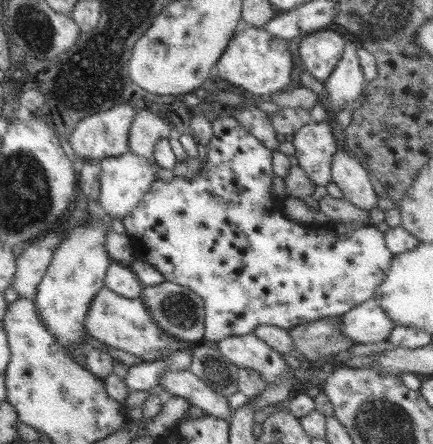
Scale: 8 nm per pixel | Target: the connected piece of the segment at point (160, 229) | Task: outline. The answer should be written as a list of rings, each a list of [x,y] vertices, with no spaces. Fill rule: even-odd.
[[[218,113],[217,118],[211,122],[212,137],[207,143],[207,162],[201,167],[200,173],[193,175],[190,179],[174,176],[169,180],[156,180],[152,187],[143,194],[142,200],[134,210],[130,211],[122,219],[125,233],[130,237],[136,254],[134,257],[140,261],[150,263],[164,277],[166,281],[171,281],[187,287],[196,292],[204,302],[205,307],[205,332],[203,342],[215,344],[230,335],[252,334],[259,325],[274,325],[276,327],[289,330],[294,326],[316,321],[327,317],[344,315],[355,305],[364,303],[374,295],[374,291],[386,277],[388,267],[390,267],[393,253],[386,245],[383,233],[377,228],[377,225],[384,221],[385,212],[381,208],[369,209],[369,223],[364,228],[352,229],[342,225],[326,225],[320,227],[309,227],[290,221],[283,212],[282,200],[272,194],[272,179],[274,171],[272,170],[272,150],[269,150],[261,141],[258,141],[236,118],[228,113]]]

